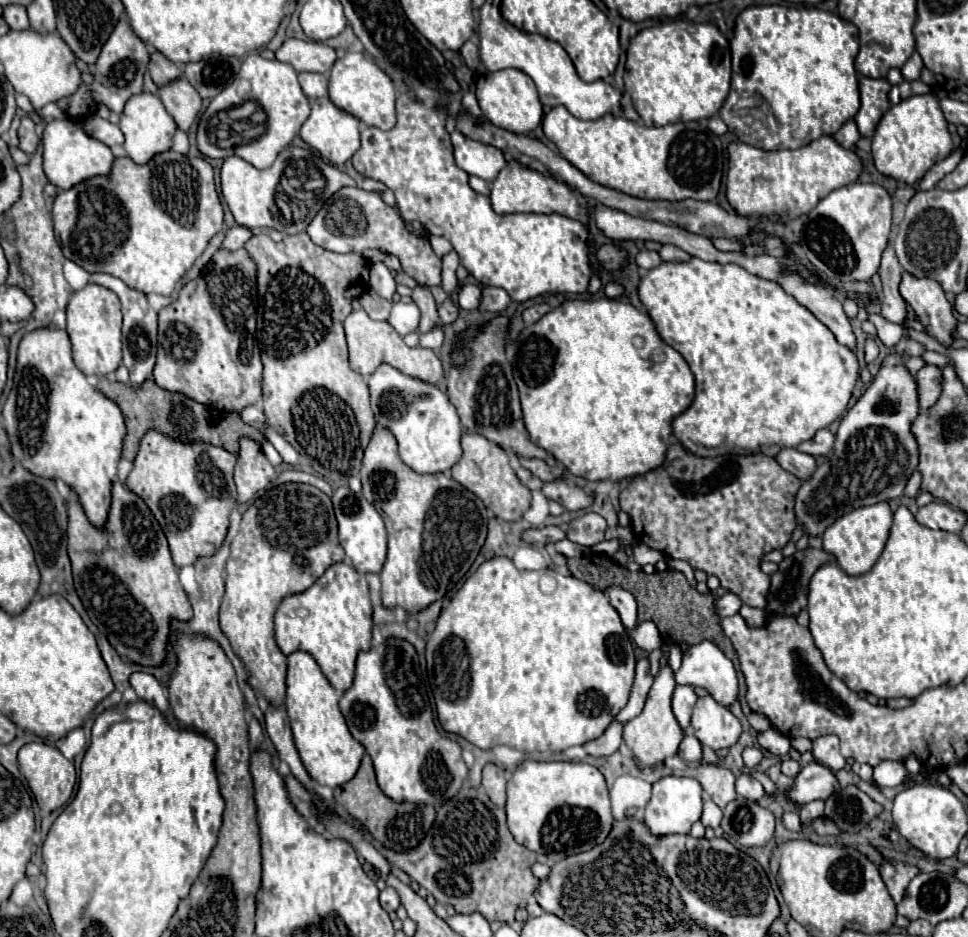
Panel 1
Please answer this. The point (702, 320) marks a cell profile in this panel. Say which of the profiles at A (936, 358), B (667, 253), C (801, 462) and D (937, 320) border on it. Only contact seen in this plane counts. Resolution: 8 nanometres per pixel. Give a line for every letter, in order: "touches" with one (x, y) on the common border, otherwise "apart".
A: apart
B: touches (677, 261)
C: touches (785, 447)
D: apart

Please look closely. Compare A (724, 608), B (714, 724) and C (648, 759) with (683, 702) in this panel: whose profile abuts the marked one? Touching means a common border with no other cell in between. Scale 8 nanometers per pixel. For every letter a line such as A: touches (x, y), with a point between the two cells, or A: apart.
A: apart
B: touches (692, 711)
C: touches (672, 709)

